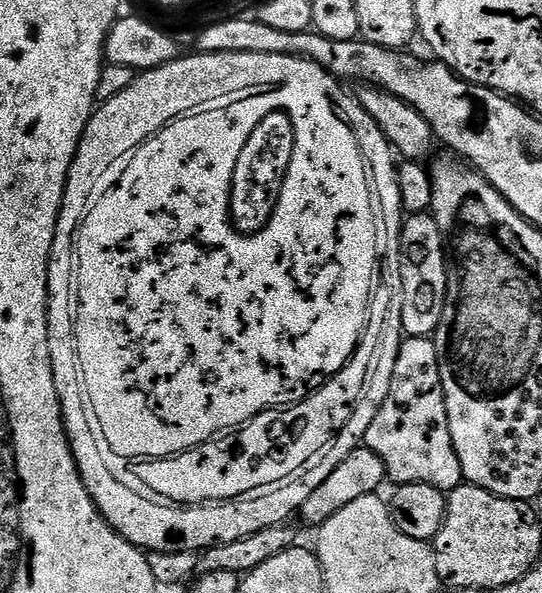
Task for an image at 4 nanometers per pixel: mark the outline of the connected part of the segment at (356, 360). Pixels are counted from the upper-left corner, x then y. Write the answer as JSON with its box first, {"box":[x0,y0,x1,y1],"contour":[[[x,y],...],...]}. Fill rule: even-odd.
{"box":[49,52,431,553],"contour":[[[190,52],[190,57],[179,55],[171,63],[163,67],[146,69],[138,72],[134,76],[131,87],[127,91],[119,91],[115,99],[104,102],[94,112],[93,118],[87,123],[87,127],[81,136],[81,142],[77,148],[76,155],[73,156],[69,178],[65,184],[65,198],[61,204],[61,214],[57,220],[57,234],[53,240],[53,256],[49,259],[49,346],[51,347],[51,367],[55,375],[55,387],[61,400],[61,413],[65,416],[65,432],[69,434],[69,446],[73,448],[73,458],[77,461],[77,469],[81,472],[83,483],[91,495],[91,499],[97,504],[97,509],[105,516],[107,522],[116,533],[121,534],[124,541],[130,541],[142,551],[149,553],[155,552],[193,552],[214,549],[227,543],[235,543],[235,539],[247,539],[247,535],[255,535],[255,531],[263,531],[267,527],[286,524],[290,520],[289,516],[296,514],[300,510],[301,504],[351,455],[351,451],[358,448],[365,440],[367,427],[371,427],[371,419],[379,411],[383,399],[387,399],[387,391],[391,387],[391,379],[395,371],[395,357],[399,355],[399,347],[403,340],[401,331],[401,226],[403,224],[403,212],[401,205],[406,210],[406,214],[429,213],[431,203],[431,183],[429,170],[420,161],[400,162],[398,167],[393,162],[395,150],[389,141],[383,135],[383,131],[363,111],[363,107],[357,102],[356,96],[349,93],[344,84],[332,77],[323,67],[319,67],[314,61],[307,60],[306,57],[292,57],[291,55],[255,55],[254,53],[198,53]],[[272,113],[287,113],[293,124],[293,153],[289,156],[289,170],[285,173],[285,182],[283,191],[279,195],[279,203],[263,231],[259,231],[253,236],[252,240],[242,240],[242,236],[236,236],[232,230],[233,222],[229,215],[229,196],[233,186],[233,176],[235,175],[235,163],[239,163],[239,155],[243,155],[243,147],[247,147],[247,139],[255,127],[259,127],[261,120]],[[373,201],[377,205],[389,205],[389,241],[385,241],[385,246],[379,245],[379,229],[377,229],[377,219],[375,219],[375,209]],[[361,325],[371,325],[369,329],[369,338],[366,338],[365,349],[361,349],[358,355],[355,355],[347,365],[341,365],[345,357],[349,357],[349,349],[353,349],[353,341],[357,341],[357,333],[361,333]],[[215,379],[223,379],[225,383],[233,381],[233,389],[213,389]]]}

